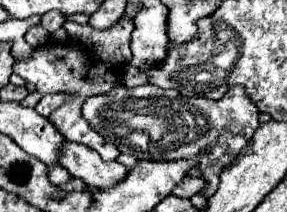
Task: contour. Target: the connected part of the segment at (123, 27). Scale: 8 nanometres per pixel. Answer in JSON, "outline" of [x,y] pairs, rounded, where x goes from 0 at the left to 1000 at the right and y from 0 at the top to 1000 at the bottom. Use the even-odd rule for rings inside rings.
{"outline":[[[425,80],[404,127],[383,127],[376,146],[341,146],[314,118],[272,118],[251,99],[230,99],[223,137],[251,184],[307,212],[307,231],[355,288],[418,307],[446,307],[460,288],[453,156],[467,137],[467,108],[453,80]]]}

